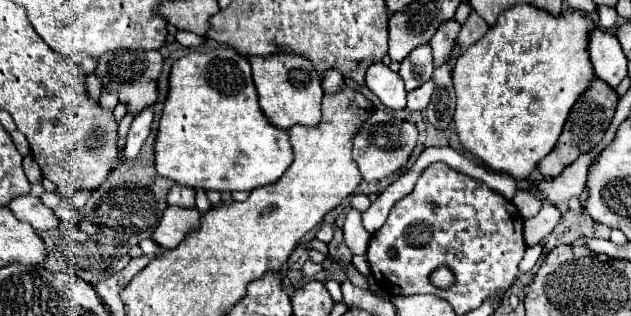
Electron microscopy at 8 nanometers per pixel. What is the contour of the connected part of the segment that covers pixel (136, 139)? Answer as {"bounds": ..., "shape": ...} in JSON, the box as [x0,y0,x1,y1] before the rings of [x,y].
{"bounds":[124,110,154,160],"shape":[[[142,110],[140,114],[136,114],[130,132],[126,136],[126,146],[124,146],[124,160],[132,160],[138,156],[144,140],[148,138],[150,130],[152,130],[152,118],[154,118],[154,110]]]}

